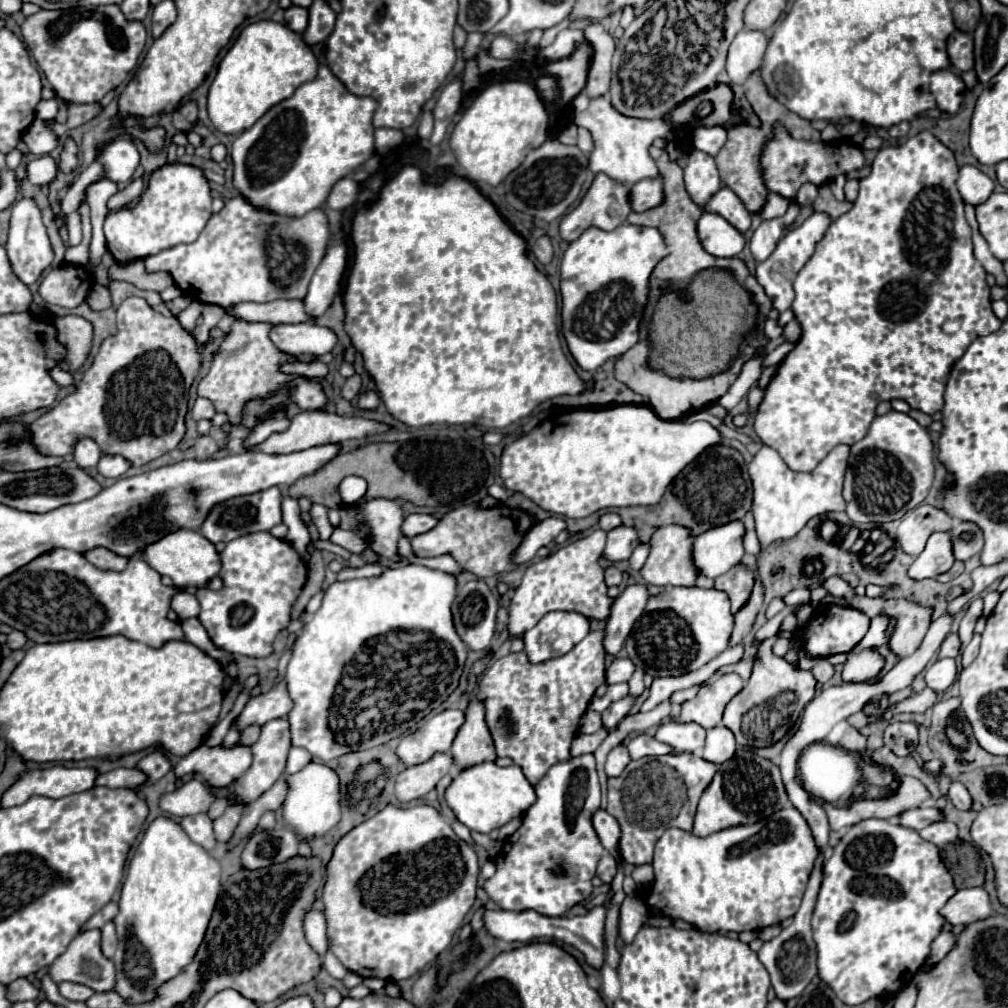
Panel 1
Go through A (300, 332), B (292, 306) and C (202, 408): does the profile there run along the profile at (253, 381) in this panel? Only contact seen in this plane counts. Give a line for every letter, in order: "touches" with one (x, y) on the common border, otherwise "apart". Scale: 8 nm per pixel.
A: touches (276, 346)
B: touches (254, 322)
C: touches (212, 402)

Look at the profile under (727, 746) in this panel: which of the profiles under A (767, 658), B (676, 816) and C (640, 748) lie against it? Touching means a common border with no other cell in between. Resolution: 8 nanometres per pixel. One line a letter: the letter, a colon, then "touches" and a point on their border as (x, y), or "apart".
A: touches (732, 733)
B: touches (707, 760)
C: apart

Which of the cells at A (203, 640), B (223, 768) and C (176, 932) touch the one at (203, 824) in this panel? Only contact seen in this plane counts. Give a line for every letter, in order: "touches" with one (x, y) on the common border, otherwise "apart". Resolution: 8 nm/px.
A: apart
B: apart
C: touches (190, 838)

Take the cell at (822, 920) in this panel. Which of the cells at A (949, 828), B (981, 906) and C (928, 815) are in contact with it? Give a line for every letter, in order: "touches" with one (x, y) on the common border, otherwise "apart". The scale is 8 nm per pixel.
A: touches (926, 840)
B: touches (944, 906)
C: touches (906, 827)

